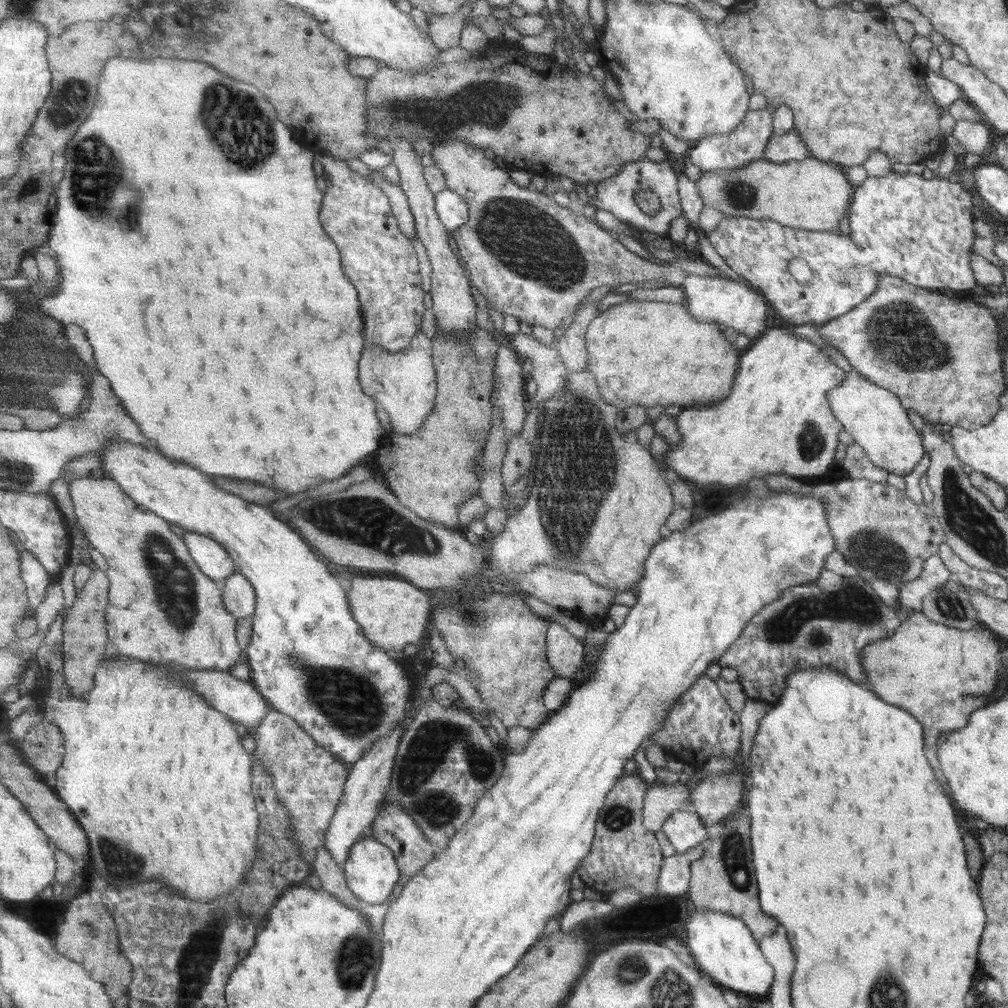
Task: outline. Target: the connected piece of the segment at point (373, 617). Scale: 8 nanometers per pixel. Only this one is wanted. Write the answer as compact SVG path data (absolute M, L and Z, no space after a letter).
M354 575L351 591L347 592L351 613L362 625L366 636L379 648L401 652L407 644L417 644L427 638L432 628L433 605L421 588L411 581L397 578L378 578Z

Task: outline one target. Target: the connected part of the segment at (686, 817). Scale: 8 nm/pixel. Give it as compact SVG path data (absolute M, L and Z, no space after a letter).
M691 809L673 812L673 815L665 821L662 830L674 847L675 852L681 854L708 839L705 827Z

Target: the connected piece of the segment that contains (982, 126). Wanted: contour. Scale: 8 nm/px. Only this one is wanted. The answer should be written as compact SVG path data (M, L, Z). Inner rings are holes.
M959 119L953 124L951 137L957 142L961 152L979 155L989 142L988 125L984 121L975 123Z

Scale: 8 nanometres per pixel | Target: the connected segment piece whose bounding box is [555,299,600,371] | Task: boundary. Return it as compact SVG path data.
M599 299L583 303L581 310L577 312L575 322L569 326L569 330L565 334L563 333L563 338L558 340L559 344L555 345L561 352L561 358L563 358L567 370L583 371L588 368L586 332L591 321L599 315Z

